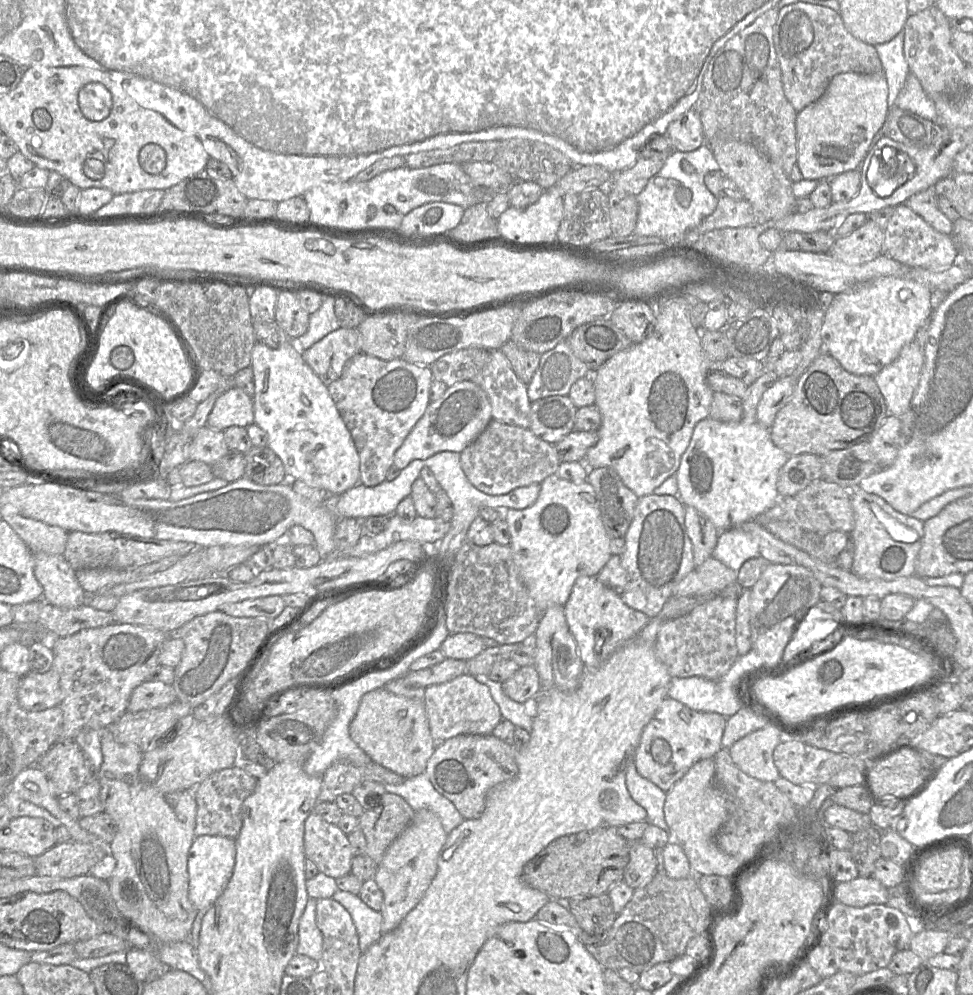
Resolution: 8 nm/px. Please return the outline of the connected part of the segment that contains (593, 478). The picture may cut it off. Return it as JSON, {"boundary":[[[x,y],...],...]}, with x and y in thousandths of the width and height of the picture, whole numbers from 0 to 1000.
{"boundary":[[[627,469],[605,472],[603,481],[610,490],[618,523],[627,543],[629,558],[642,554],[643,536],[652,521],[657,499],[644,490],[634,474]]]}

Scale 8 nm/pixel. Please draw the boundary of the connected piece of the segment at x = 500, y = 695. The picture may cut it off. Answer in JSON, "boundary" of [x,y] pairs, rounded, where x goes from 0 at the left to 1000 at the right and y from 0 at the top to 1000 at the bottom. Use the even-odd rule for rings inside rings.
{"boundary":[[[486,678],[488,683],[503,691],[505,699],[514,713],[517,723],[535,731],[544,737],[548,731],[548,722],[540,717],[539,707],[532,707],[524,703],[517,694],[516,687],[505,683],[502,678]]]}

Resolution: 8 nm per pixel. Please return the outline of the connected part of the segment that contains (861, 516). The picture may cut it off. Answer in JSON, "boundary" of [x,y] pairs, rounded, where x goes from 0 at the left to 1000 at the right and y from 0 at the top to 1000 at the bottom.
{"boundary":[[[882,489],[872,493],[874,493],[879,523],[878,532],[873,537],[879,548],[875,574],[886,581],[902,581],[911,584],[940,578],[941,563],[950,540],[950,525],[924,516],[905,499],[891,495]]]}

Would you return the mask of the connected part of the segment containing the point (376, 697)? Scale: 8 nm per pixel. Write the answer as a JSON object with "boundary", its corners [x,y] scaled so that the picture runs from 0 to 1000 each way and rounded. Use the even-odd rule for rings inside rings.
{"boundary":[[[396,690],[373,698],[359,738],[383,766],[415,782],[436,777],[447,755],[436,705],[404,697]]]}

